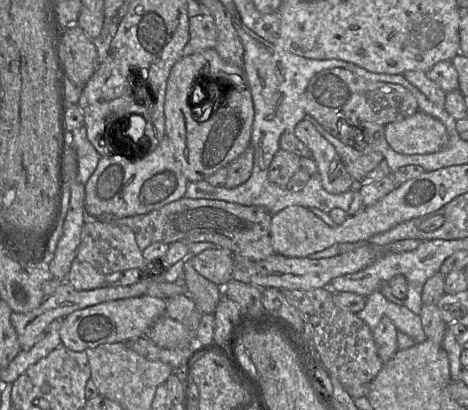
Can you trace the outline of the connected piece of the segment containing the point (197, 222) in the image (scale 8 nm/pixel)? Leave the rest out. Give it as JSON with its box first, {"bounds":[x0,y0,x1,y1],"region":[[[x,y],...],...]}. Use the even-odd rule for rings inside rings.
{"bounds":[97,197,275,261],"region":[[[183,197],[148,214],[129,217],[102,215],[97,219],[111,225],[128,227],[136,234],[148,236],[153,242],[168,245],[199,234],[225,236],[238,248],[235,257],[260,261],[275,254],[270,237],[272,216],[261,206],[244,206],[221,200]]]}

